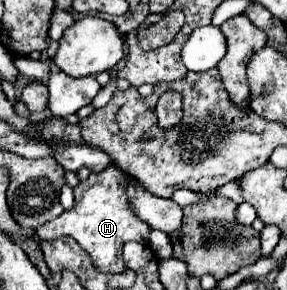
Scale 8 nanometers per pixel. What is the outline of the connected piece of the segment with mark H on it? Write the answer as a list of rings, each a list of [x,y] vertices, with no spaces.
[[[114,166],[102,172],[92,172],[88,180],[74,188],[74,206],[40,226],[40,230],[36,230],[38,238],[56,240],[60,236],[72,236],[92,256],[98,270],[112,274],[124,271],[122,246],[128,240],[148,244],[152,228],[132,214],[132,206],[128,206],[128,194],[124,194],[124,186],[120,186],[120,178],[124,178],[124,172]]]

